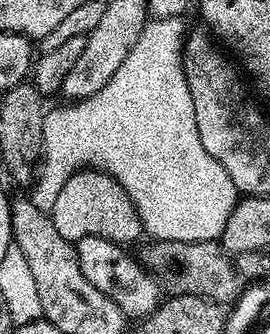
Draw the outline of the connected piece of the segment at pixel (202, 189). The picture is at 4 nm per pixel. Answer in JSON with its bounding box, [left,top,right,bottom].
[30,17,238,243]

